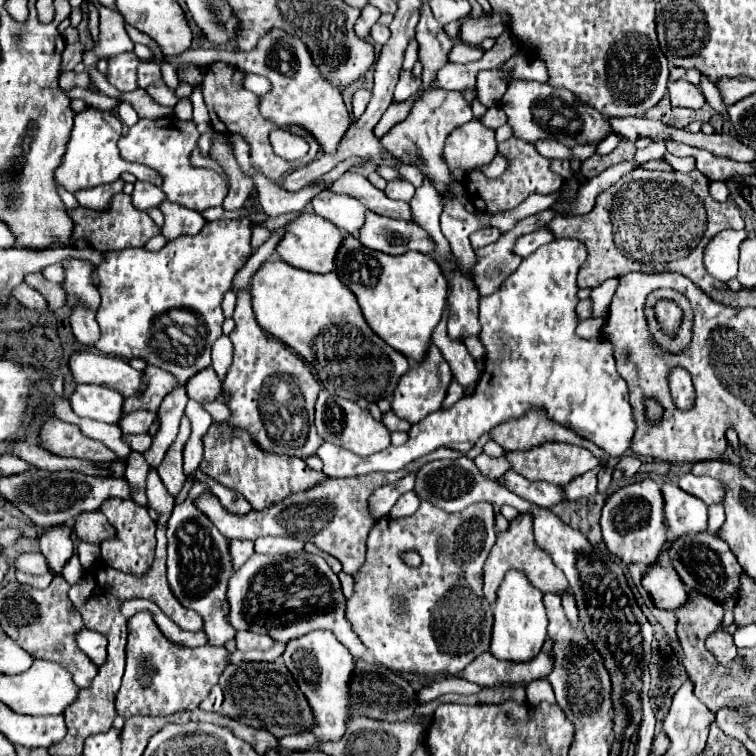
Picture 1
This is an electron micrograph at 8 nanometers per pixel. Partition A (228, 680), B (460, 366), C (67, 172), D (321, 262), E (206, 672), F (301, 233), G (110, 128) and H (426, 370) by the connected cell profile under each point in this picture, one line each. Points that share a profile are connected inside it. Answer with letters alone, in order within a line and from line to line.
A
B
C G
D F
E
H

